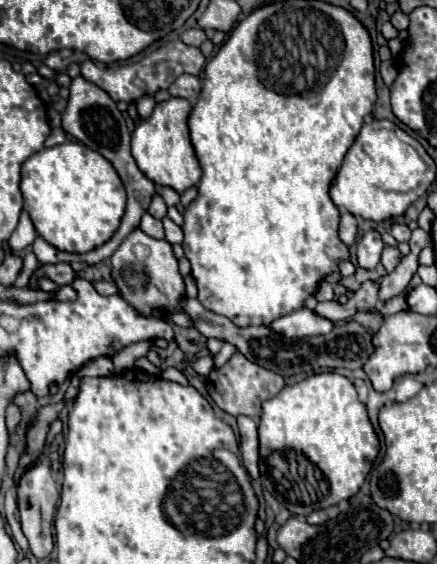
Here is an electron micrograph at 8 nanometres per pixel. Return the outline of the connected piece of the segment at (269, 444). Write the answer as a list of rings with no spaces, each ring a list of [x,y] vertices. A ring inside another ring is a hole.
[[[338,373],[312,375],[296,385],[284,387],[276,397],[262,405],[258,425],[260,433],[260,477],[262,487],[268,489],[292,515],[306,517],[316,509],[326,509],[342,499],[358,493],[374,459],[380,453],[380,439],[368,419],[364,403],[360,403],[352,381]],[[316,467],[322,477],[316,479]]]

